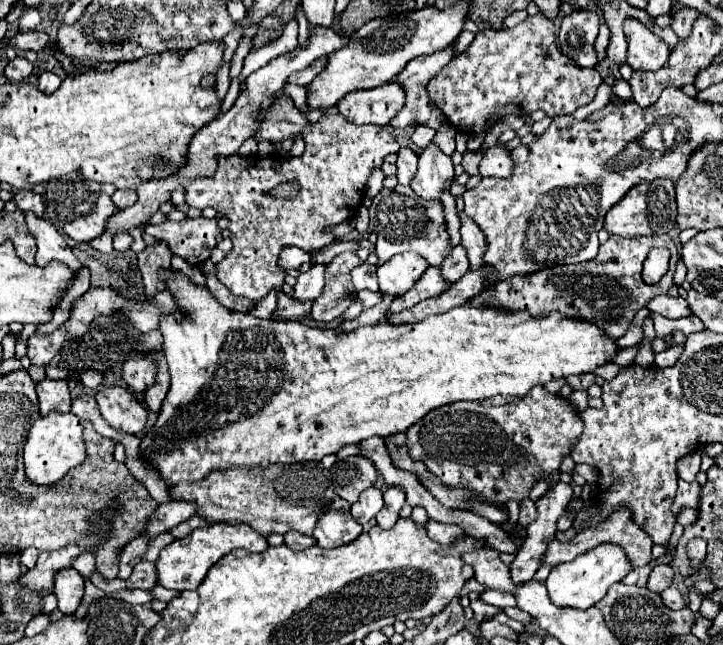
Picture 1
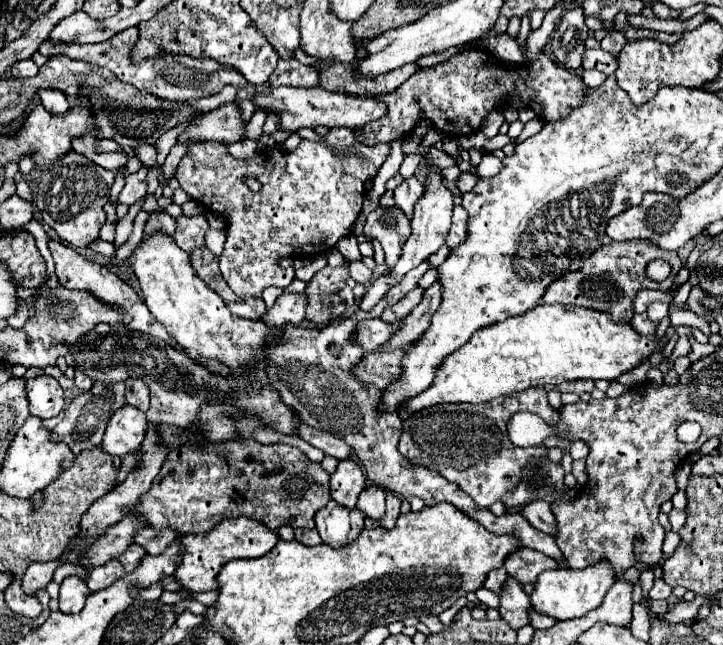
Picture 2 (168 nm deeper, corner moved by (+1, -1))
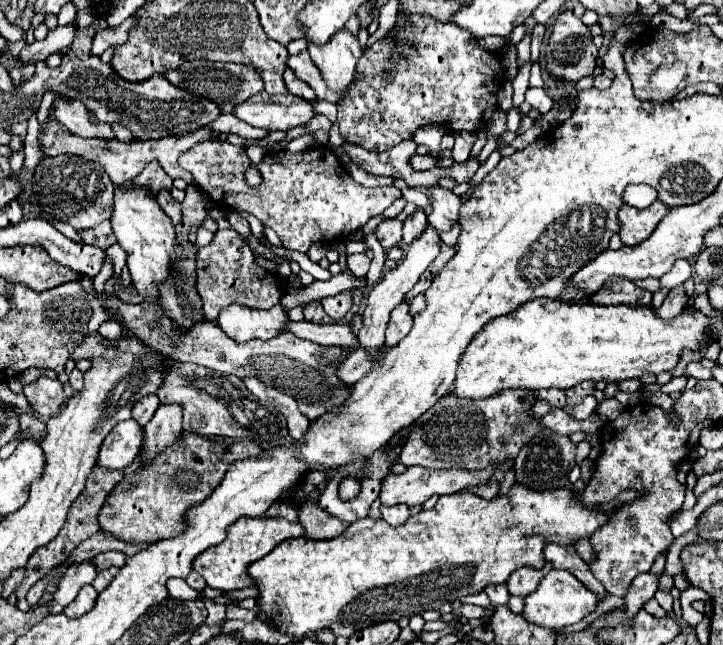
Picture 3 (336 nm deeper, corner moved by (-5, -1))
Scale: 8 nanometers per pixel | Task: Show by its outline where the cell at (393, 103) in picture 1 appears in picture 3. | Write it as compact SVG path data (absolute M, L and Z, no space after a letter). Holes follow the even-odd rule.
M265 90L251 96L251 100L237 104L233 108L233 116L239 120L265 128L265 130L291 130L295 126L307 124L313 114L313 104L301 100L293 94L275 94L269 96Z

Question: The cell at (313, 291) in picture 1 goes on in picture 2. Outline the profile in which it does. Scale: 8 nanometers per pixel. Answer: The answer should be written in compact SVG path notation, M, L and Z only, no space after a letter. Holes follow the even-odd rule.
M305 292L299 294L281 294L271 310L267 310L261 320L269 326L287 326L295 324L299 326L305 320Z

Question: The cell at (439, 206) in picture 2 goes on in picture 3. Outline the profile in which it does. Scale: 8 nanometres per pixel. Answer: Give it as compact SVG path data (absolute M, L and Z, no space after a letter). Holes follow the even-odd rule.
M429 226L417 240L413 240L413 244L407 248L405 258L397 264L397 268L385 272L383 278L381 278L381 280L375 284L375 288L371 290L371 294L369 294L369 298L367 298L367 308L363 310L363 328L361 328L359 334L357 334L359 346L365 348L371 358L377 356L379 348L381 348L383 342L385 342L385 328L387 328L387 324L389 324L389 314L391 314L391 310L405 300L405 294L417 284L419 276L421 276L421 274L427 270L427 266L437 258L439 246L441 246L439 232Z

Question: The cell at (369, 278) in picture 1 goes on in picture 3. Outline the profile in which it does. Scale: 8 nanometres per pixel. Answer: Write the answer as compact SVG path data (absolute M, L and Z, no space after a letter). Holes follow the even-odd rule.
M349 254L347 256L347 270L355 276L365 276L369 270L369 258L365 254Z

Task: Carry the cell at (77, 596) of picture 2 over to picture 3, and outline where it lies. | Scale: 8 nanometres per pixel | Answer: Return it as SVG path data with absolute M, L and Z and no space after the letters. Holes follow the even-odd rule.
M83 586L77 594L77 598L63 610L65 616L69 618L79 618L83 616L85 612L89 612L93 606L95 606L95 600L97 600L97 590L93 586Z

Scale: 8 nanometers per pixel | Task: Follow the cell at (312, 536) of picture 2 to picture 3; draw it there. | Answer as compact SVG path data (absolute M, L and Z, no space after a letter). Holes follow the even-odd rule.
M309 502L303 508L299 508L299 520L305 526L309 538L333 538L339 536L347 530L349 524L343 524L341 520L337 520L335 516L327 516L327 512L323 512L323 508L317 506L317 502Z

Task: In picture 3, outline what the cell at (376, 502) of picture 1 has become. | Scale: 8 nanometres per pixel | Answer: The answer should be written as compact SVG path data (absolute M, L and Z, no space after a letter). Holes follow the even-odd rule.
M411 466L407 468L403 474L389 474L383 480L383 488L381 488L381 502L387 506L393 504L407 504L407 506L415 506L415 504L423 504L429 496L433 494L453 494L459 492L463 488L469 486L481 486L491 478L491 468L485 468L483 472L463 472L463 468L449 468L449 470L431 470L431 468L423 468L423 466Z

